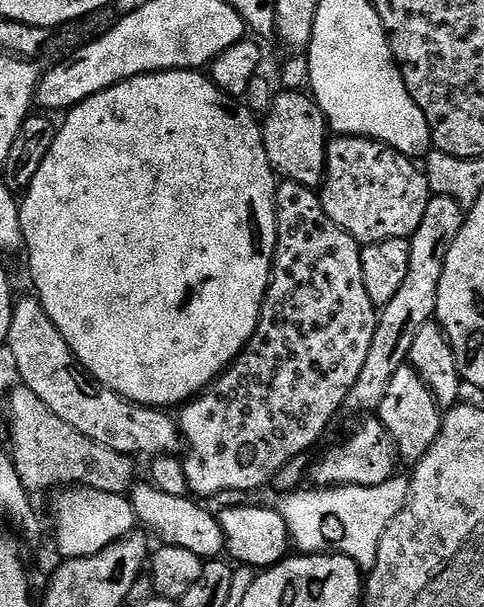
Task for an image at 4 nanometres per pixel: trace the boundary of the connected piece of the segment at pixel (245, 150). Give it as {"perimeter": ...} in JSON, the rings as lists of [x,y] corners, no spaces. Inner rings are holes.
{"perimeter":[[[195,70],[140,74],[73,106],[67,111],[65,118],[68,119],[59,123],[54,144],[20,202],[23,249],[28,250],[28,270],[36,285],[34,294],[40,299],[46,316],[50,316],[58,332],[62,332],[83,369],[94,375],[107,390],[118,392],[139,406],[179,408],[203,394],[254,336],[272,279],[278,178],[266,156],[261,123],[243,101],[224,94],[212,83],[211,77],[204,75],[203,78],[202,75]]]}

